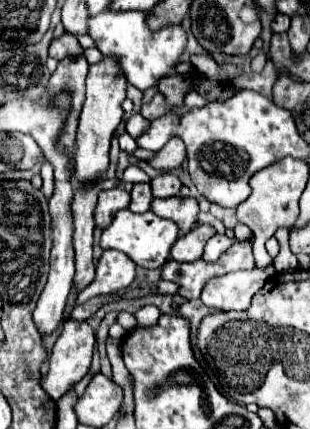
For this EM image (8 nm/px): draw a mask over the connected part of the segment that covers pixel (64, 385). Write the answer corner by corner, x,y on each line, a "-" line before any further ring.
66,320
62,334
58,336
52,352
50,352
50,368
48,374
42,376
40,386
42,390
52,398
58,400
62,394
66,394
68,390
72,390
90,370
90,362
92,362
92,350
94,350
94,332
88,326
88,322
74,322
74,320

